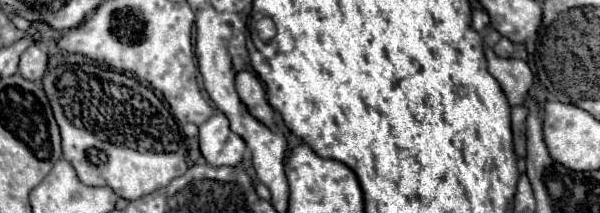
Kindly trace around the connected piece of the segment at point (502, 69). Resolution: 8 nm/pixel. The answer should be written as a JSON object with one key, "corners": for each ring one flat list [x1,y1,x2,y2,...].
{"corners":[[485,45,485,57,489,63,489,73,499,81,511,107,523,105,525,95,533,85,533,73,523,59,499,59,493,49]]}

